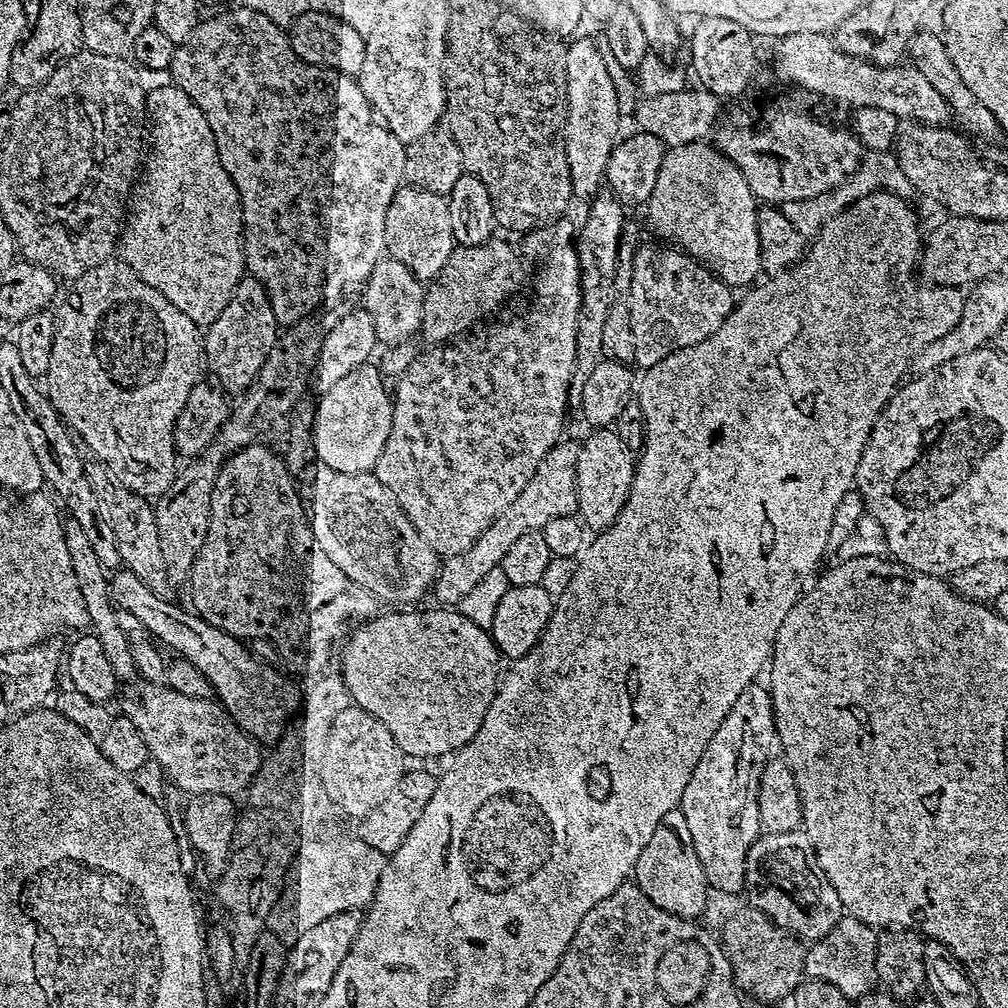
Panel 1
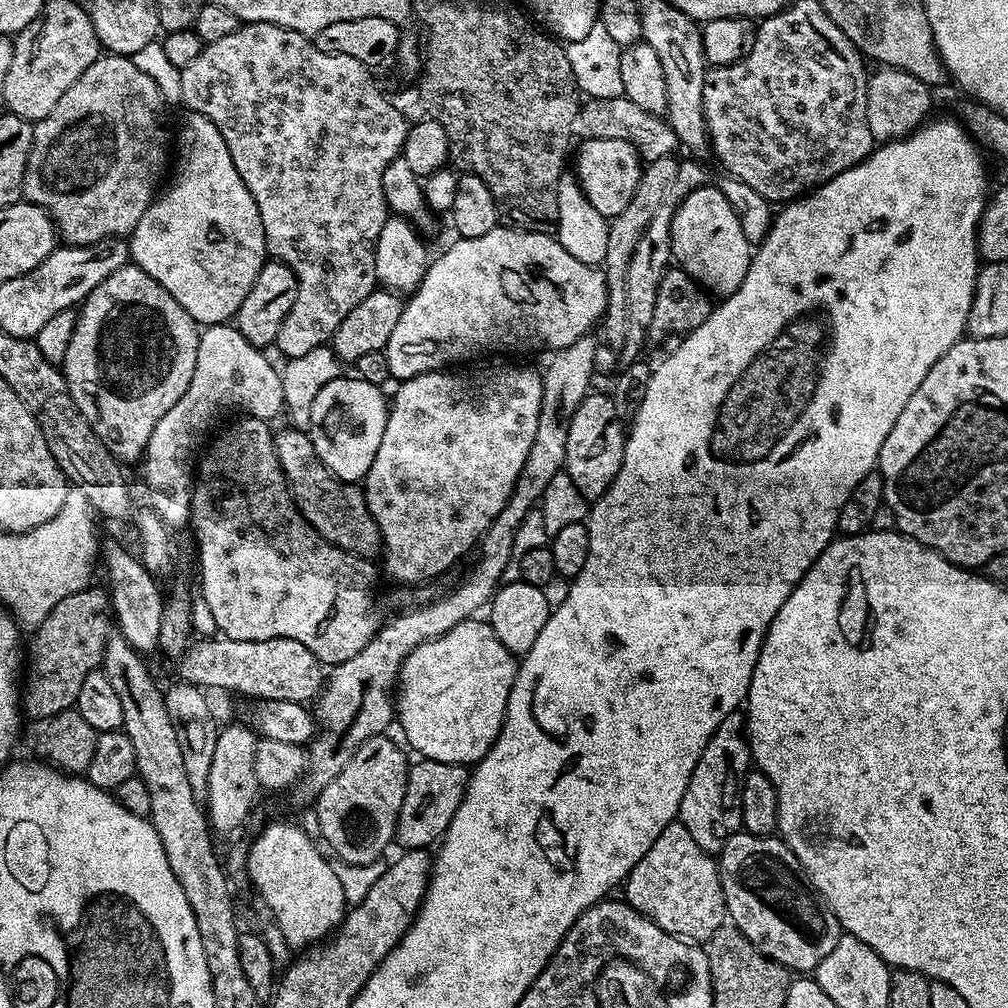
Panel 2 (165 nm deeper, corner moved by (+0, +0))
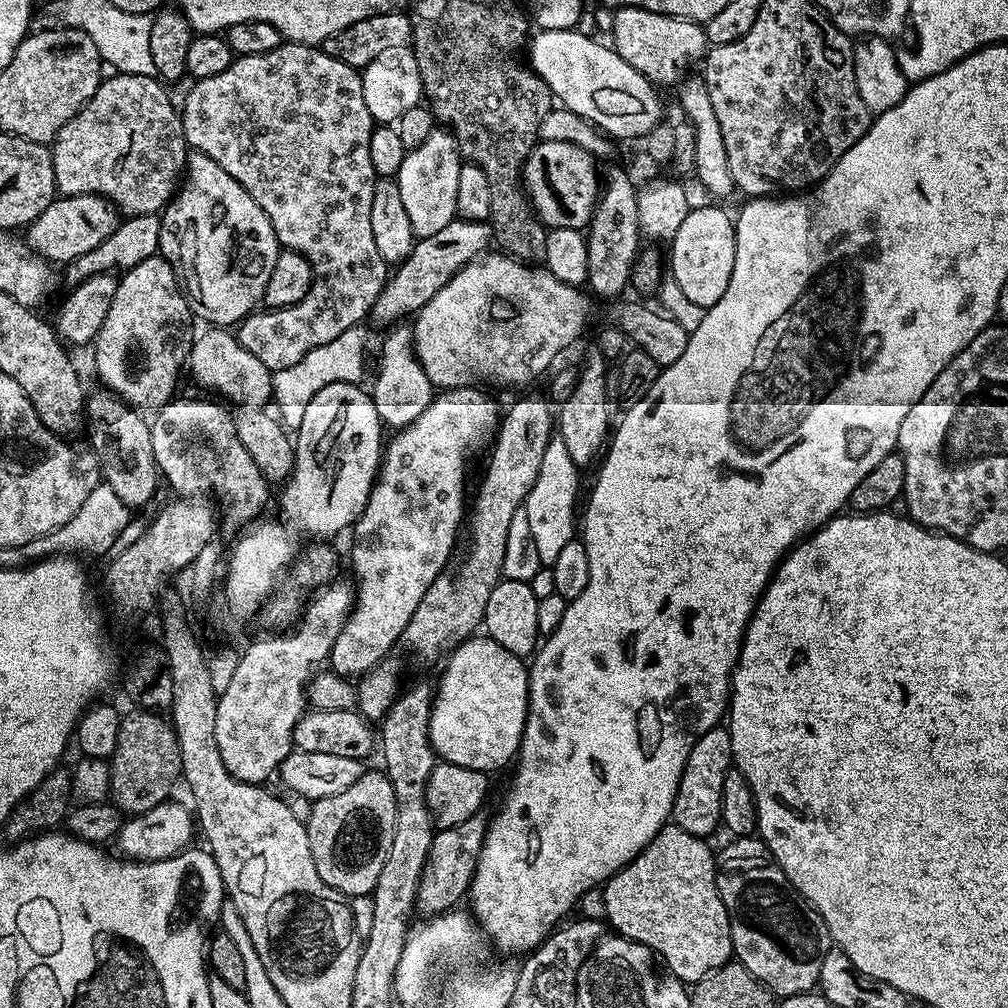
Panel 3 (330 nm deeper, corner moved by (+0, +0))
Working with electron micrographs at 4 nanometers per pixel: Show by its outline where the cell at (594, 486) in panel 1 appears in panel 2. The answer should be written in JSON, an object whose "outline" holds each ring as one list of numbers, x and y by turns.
{"outline":[[589,394,574,410,572,421,566,434,566,458,564,468,574,486,588,502,600,499,604,491,612,485,618,470,624,461,624,441,626,428,622,425,622,417,614,410,611,395,595,396]]}

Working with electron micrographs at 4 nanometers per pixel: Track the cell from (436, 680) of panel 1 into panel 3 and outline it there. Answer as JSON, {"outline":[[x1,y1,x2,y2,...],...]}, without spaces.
{"outline":[[476,634,462,641,447,657,448,665,440,676,440,685,434,688,432,717,428,733,432,750,443,763,466,766,470,770,495,774,517,759,520,743,524,737,524,723,530,715,528,710,528,669,521,657,510,654,498,642,486,634]]}

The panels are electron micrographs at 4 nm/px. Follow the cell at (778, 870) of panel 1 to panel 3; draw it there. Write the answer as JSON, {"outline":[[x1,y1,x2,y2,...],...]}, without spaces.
{"outline":[[741,836,729,841,716,856,716,885,730,918,735,959,743,968,750,970,750,974,754,974,756,981,777,997,797,996,813,991,820,982,822,962,834,944,832,936,826,930,826,922,822,922,814,906,810,906,801,898,784,871,776,864,772,851,763,840]]}

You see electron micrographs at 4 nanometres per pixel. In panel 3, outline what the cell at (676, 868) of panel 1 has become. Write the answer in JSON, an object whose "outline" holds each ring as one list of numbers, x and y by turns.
{"outline":[[666,826,657,836,652,839,639,854,633,858,621,872,615,872,610,879,603,885,604,892,604,916,603,919,610,925,611,931,618,936,624,936,628,940,633,940,639,944,644,944,657,957,664,959,664,964,669,968,671,975,685,985,694,986,706,974,710,974,714,969,722,967,733,959,732,935,730,934,730,918,726,906,720,897,720,891,716,885,716,856,707,848,705,841,699,836,686,834,686,830,675,826]]}

